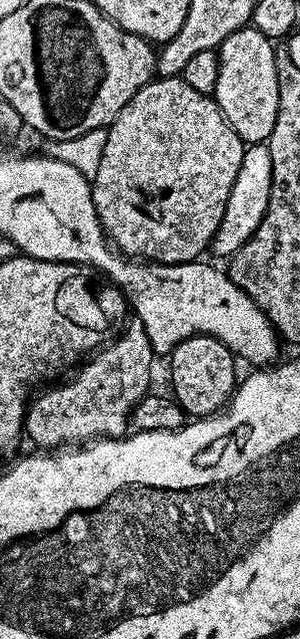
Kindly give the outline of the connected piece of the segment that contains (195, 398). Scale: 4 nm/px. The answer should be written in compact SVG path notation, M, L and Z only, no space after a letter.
M192 336L179 342L179 346L175 346L169 353L167 363L169 363L169 380L173 383L172 399L180 404L186 414L193 418L204 418L220 413L228 405L239 383L238 361L232 350L223 342L216 340L214 336Z

